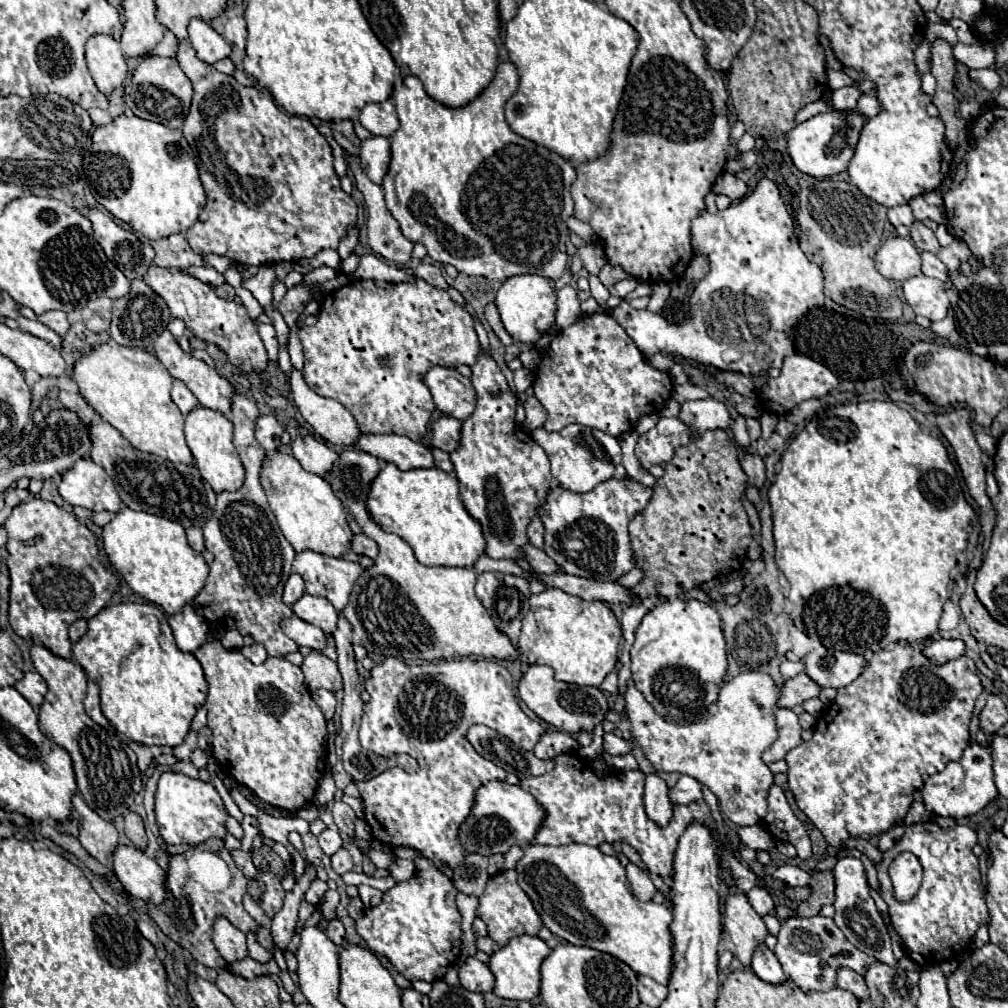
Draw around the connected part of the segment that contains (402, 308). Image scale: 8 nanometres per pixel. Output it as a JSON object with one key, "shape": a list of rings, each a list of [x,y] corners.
{"shape":[[[374,279],[350,281],[324,297],[318,321],[314,325],[304,325],[298,331],[298,337],[306,359],[304,381],[312,391],[348,407],[362,433],[394,433],[406,435],[412,441],[420,441],[426,435],[432,411],[436,409],[422,377],[436,365],[454,369],[464,363],[472,367],[480,355],[472,315],[452,301],[444,289],[436,289],[422,279],[414,283],[388,283]]]}

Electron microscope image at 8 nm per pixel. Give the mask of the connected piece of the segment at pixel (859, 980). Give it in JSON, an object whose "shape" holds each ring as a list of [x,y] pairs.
{"shape":[[[840,969],[838,971],[838,987],[856,995],[858,1001],[864,999],[864,995],[868,995],[868,987],[864,987],[864,977],[850,971],[850,969]]]}

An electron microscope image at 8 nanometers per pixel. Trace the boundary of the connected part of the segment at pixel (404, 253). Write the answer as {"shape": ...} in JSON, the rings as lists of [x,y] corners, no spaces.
{"shape":[[[356,157],[348,159],[348,165],[356,177],[356,187],[364,195],[368,207],[368,243],[376,255],[396,265],[406,265],[412,255],[412,241],[402,235],[400,223],[386,209],[384,193],[380,185],[374,185],[360,167]]]}

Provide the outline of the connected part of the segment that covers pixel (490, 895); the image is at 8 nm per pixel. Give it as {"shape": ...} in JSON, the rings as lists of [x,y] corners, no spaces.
{"shape":[[[502,871],[488,879],[484,893],[480,895],[478,917],[488,925],[488,935],[502,947],[516,935],[538,935],[542,927],[542,919],[534,909],[528,895],[518,885],[516,871]]]}

